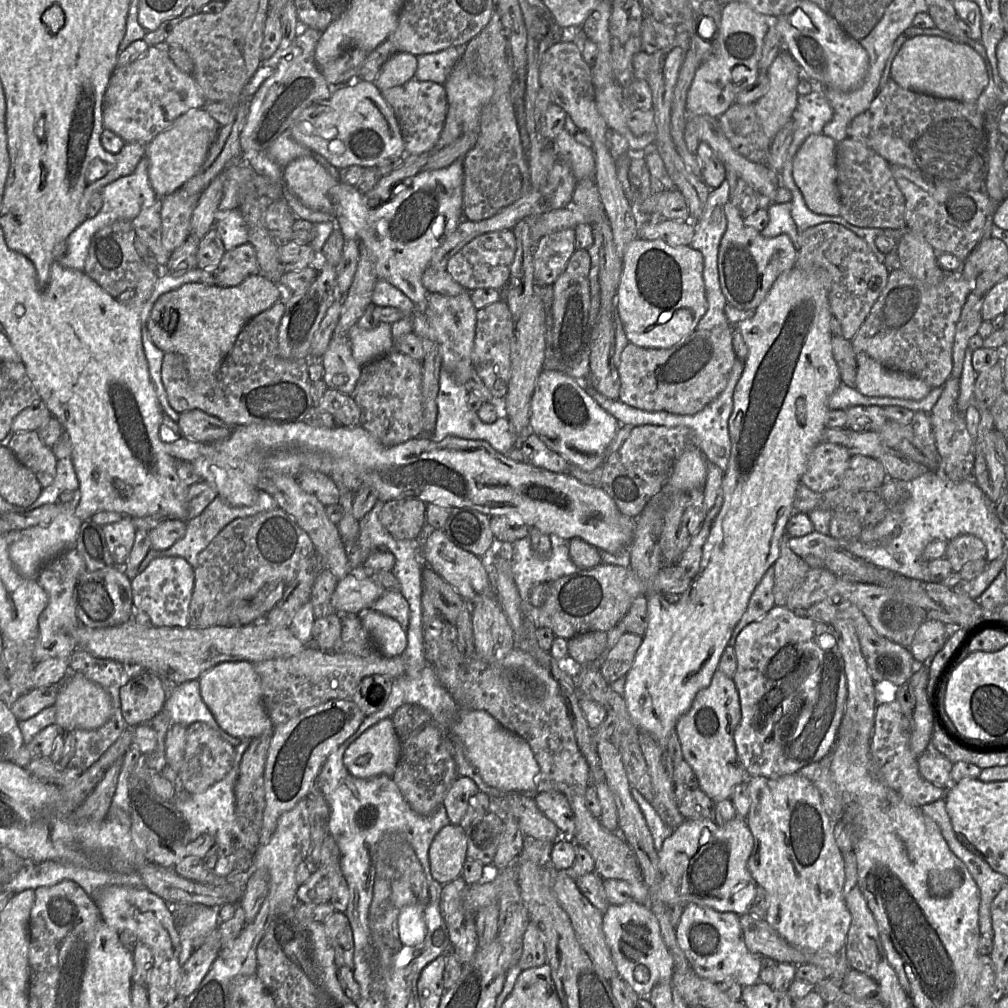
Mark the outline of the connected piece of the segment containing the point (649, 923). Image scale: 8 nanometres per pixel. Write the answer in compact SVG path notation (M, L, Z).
M631 902L609 905L603 913L602 929L616 967L617 976L629 984L641 998L649 1000L649 994L657 984L672 982L673 958L661 936L659 922L647 904Z

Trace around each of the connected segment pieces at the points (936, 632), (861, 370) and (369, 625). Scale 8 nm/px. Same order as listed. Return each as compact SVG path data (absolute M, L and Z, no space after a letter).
M926 619L916 631L909 649L917 663L923 663L928 657L940 651L951 628L937 620Z
M863 352L856 353L856 389L869 397L891 397L922 400L931 391L924 381L888 369Z
M366 609L359 615L362 625L382 655L402 655L407 647L407 631L397 620L372 609Z

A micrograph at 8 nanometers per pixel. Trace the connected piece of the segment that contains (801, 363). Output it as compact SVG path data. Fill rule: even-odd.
M793 267L776 279L765 299L754 310L752 318L732 324L741 333L747 345L748 354L744 360L743 372L734 391L733 410L728 420L731 453L722 482L723 505L704 544L700 570L688 589L681 594L680 600L677 603L669 603L665 599L664 593L659 592L650 592L645 595L648 598L648 627L643 636L642 644L636 652L632 667L625 675L623 698L631 721L639 731L651 735L661 746L667 747L671 733L676 731L676 724L679 718L689 711L696 694L710 685L713 674L718 669L720 658L727 645L729 645L734 628L747 609L753 591L766 571L774 565L779 557L781 537L786 532L786 525L794 513L796 489L806 471L809 455L820 443L822 432L826 427L825 418L829 411L829 397L842 383L832 352L831 317L832 312L829 306L828 294L824 286L813 277L809 277L806 273Z

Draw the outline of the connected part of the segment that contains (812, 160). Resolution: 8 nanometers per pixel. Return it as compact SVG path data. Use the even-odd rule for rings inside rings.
M812 134L801 145L793 160L793 178L807 207L820 215L840 216L837 188L836 148L838 143L827 135Z

